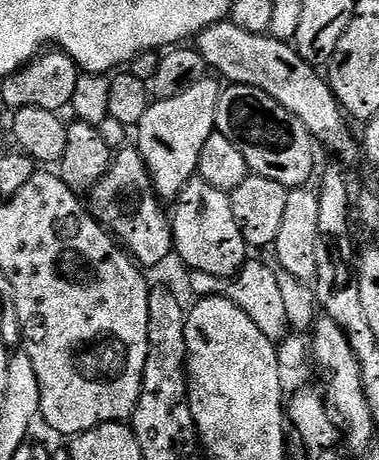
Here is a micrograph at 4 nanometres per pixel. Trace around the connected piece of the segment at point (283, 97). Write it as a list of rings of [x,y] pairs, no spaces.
[[[227,20],[201,30],[196,39],[196,48],[204,56],[207,67],[215,75],[223,74],[227,83],[251,86],[260,88],[260,92],[268,92],[268,96],[272,96],[276,104],[288,108],[292,116],[299,118],[310,129],[315,143],[322,145],[323,142],[332,153],[343,158],[343,163],[360,158],[359,139],[356,134],[354,138],[350,131],[351,123],[342,105],[336,100],[329,81],[323,75],[321,78],[318,75],[321,73],[309,66],[291,43],[276,40],[269,34],[244,32],[244,28],[236,28],[234,22]]]

